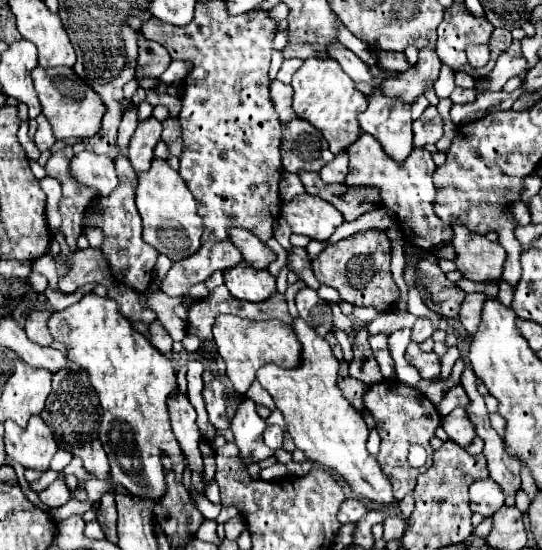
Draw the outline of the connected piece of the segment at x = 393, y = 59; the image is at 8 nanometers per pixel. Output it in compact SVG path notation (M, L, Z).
M370 45L370 49L378 55L378 63L380 63L382 69L406 71L410 67L406 53L390 53L390 51L384 51L384 49L376 49L376 45Z

